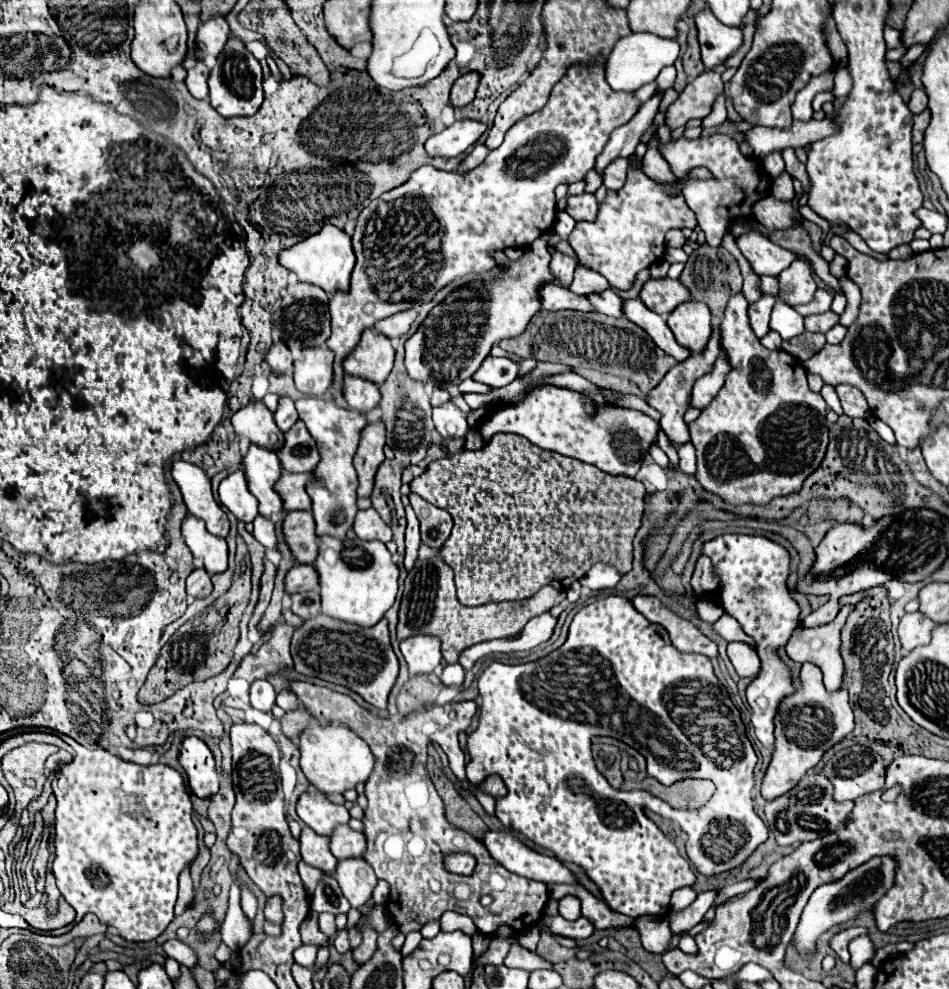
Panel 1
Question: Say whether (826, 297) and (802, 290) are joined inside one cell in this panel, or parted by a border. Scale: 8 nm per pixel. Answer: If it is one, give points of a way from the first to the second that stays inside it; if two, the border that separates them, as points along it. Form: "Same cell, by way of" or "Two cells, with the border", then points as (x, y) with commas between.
Two cells, with the border (794, 307), (797, 305), (808, 304), (808, 302), (811, 302), (817, 290)

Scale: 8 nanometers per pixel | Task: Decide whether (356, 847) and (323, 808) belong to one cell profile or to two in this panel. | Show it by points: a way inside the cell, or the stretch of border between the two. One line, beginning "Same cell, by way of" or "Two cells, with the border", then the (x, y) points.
Two cells, with the border (330, 837), (332, 835), (332, 832), (337, 827), (339, 827), (339, 825), (349, 824)

